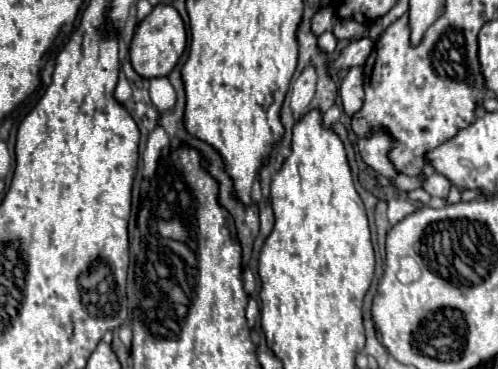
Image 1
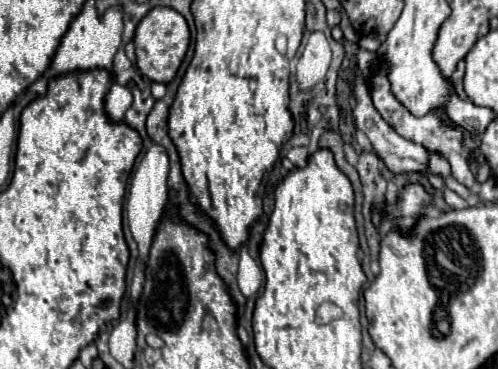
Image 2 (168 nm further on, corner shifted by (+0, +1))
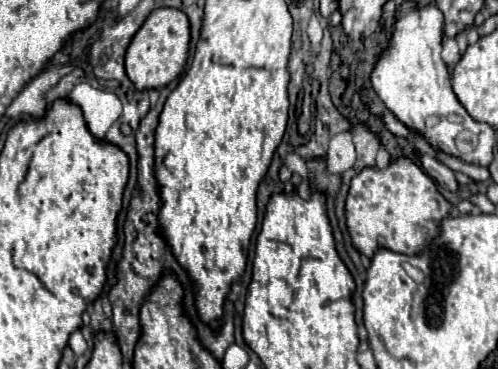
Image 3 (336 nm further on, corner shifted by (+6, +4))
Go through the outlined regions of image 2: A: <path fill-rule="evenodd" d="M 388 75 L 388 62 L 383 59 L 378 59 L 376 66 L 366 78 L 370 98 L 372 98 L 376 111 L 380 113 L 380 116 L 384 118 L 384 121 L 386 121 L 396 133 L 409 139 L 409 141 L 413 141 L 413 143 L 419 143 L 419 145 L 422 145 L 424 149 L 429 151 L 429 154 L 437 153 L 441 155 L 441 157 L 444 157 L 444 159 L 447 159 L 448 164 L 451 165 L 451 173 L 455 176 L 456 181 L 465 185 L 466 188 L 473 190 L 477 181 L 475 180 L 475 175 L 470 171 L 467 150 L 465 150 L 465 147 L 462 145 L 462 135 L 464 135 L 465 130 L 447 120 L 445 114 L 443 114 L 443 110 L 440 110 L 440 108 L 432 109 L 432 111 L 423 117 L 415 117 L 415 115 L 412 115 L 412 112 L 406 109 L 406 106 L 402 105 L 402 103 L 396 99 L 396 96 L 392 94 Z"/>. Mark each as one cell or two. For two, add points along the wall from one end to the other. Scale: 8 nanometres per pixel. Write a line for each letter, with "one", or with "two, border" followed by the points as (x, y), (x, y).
A: one

